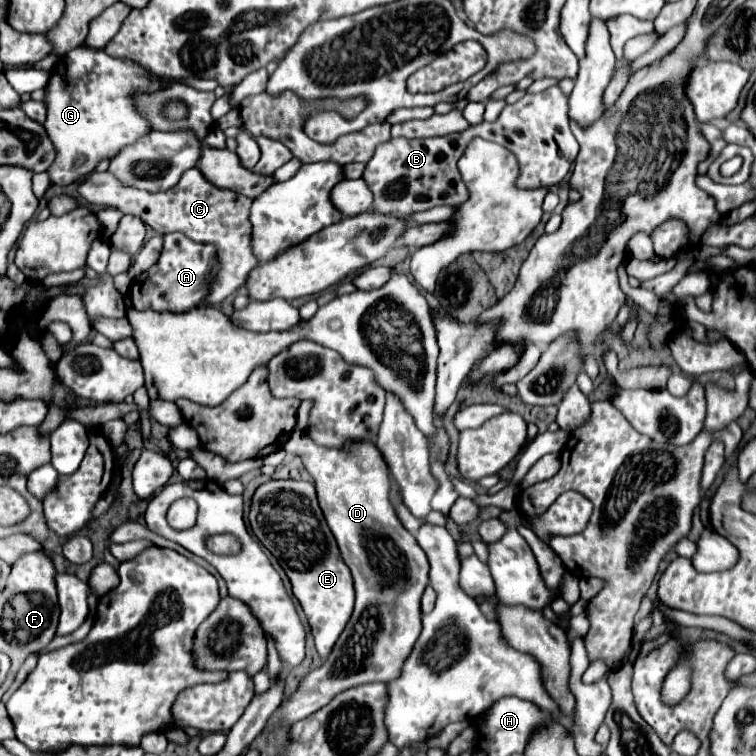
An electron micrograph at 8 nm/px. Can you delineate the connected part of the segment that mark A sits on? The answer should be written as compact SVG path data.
M169 233L163 237L163 251L157 263L147 269L141 277L131 283L129 295L133 307L137 311L171 311L171 313L185 313L203 301L203 293L207 293L207 285L211 277L215 277L215 247L213 245L197 245L183 233Z

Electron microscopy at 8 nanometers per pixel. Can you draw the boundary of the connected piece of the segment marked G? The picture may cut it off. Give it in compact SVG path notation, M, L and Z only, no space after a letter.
M79 47L59 59L51 71L45 97L45 129L57 149L57 161L47 173L55 185L81 181L81 177L95 169L99 159L111 159L123 145L131 145L143 133L151 131L131 101L133 93L153 93L165 85L151 81L149 75L151 73L145 73L145 69L139 69L139 65L131 61L109 57L103 49L93 51Z

